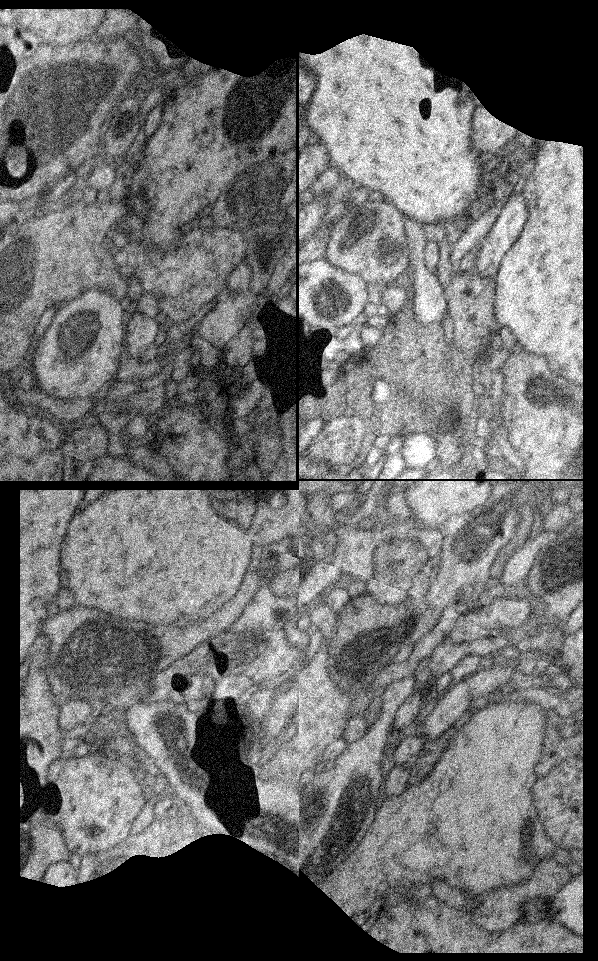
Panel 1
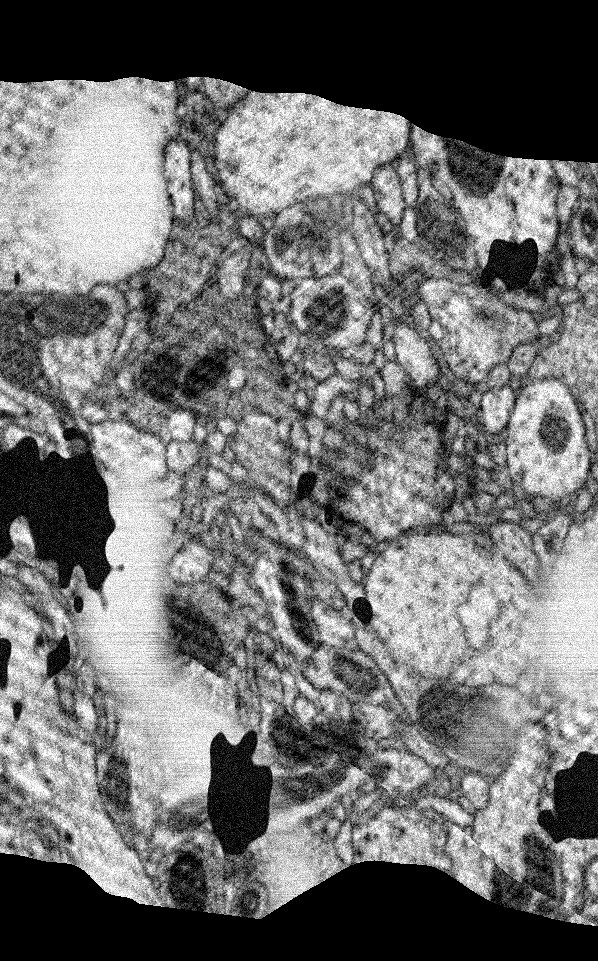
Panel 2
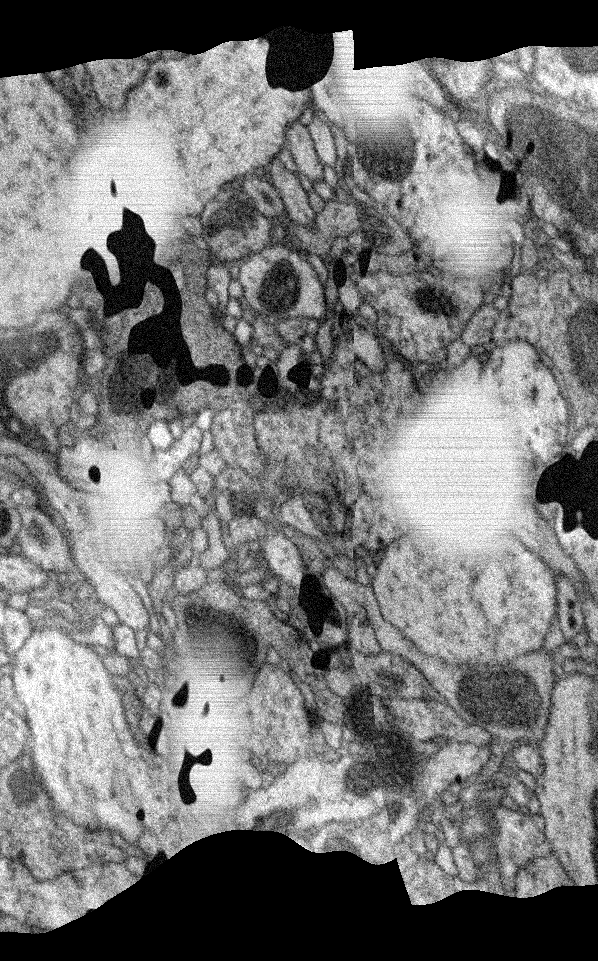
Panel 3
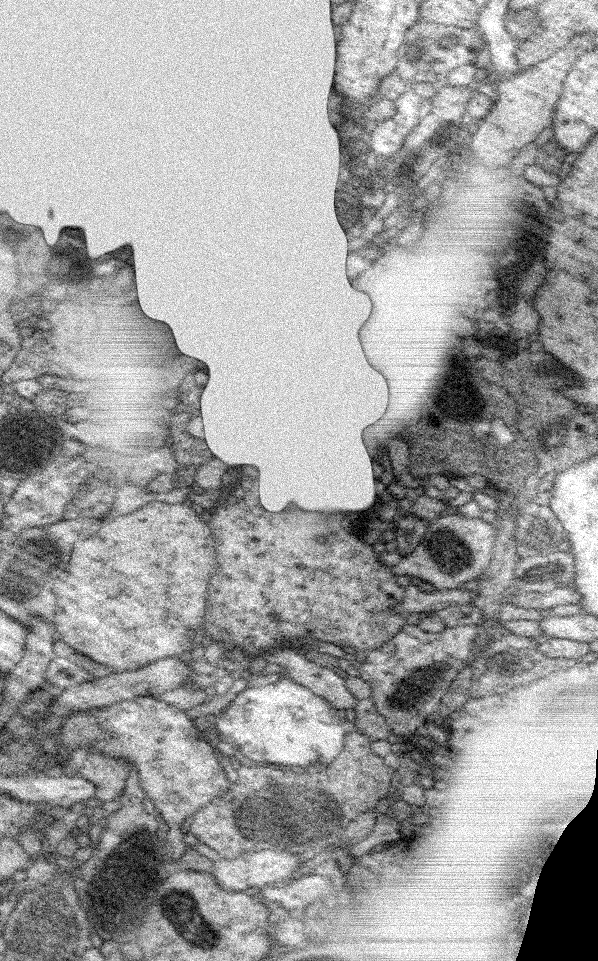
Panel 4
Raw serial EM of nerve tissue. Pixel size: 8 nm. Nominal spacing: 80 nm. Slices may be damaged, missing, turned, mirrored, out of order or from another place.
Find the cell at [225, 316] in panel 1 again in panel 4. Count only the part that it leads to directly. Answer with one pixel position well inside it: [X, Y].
[416, 601]

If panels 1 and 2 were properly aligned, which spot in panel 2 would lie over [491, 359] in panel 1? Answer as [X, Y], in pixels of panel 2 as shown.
[146, 301]

